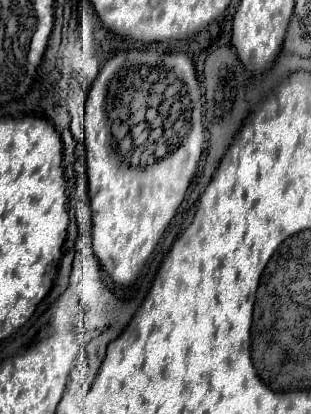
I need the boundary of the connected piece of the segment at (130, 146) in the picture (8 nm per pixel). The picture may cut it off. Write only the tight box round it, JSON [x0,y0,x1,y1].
[86,51,204,285]

